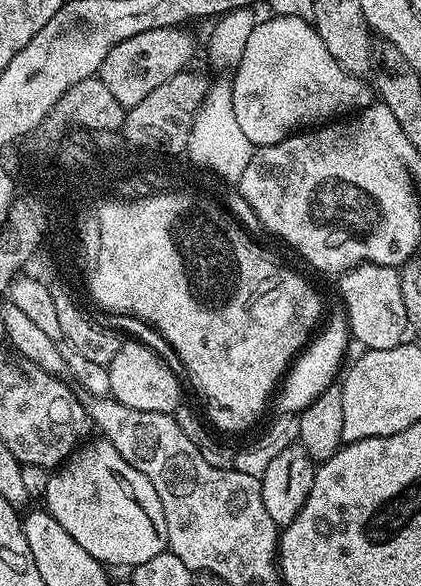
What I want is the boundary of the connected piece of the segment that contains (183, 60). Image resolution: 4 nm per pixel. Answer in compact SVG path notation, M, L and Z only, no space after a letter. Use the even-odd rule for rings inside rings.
M180 26L151 28L151 32L139 32L139 36L131 36L131 40L123 40L123 44L115 44L115 48L107 52L99 77L121 106L139 104L143 96L148 96L159 84L171 80L171 76L180 74L192 63L189 61L193 58L193 38L187 31Z

